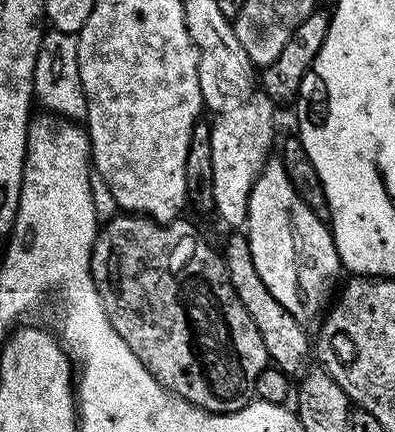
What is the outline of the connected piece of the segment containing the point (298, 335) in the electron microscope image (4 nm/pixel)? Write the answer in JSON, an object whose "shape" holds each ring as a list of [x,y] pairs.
{"shape":[[[232,232],[228,243],[222,246],[222,257],[230,284],[234,292],[238,292],[238,300],[242,300],[242,308],[250,312],[250,320],[254,320],[254,328],[258,328],[258,336],[262,336],[262,344],[266,344],[269,363],[289,376],[299,375],[305,369],[304,361],[310,358],[310,334],[306,331],[305,323],[294,320],[278,300],[274,300],[270,288],[258,276],[258,268],[254,268],[254,256],[250,256],[250,244],[247,237],[240,232]]]}

